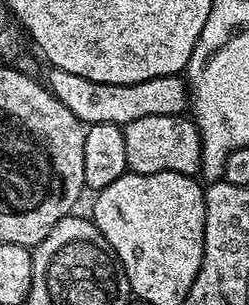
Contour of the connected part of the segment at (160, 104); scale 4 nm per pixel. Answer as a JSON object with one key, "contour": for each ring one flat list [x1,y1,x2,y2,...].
{"contour":[[48,69,45,85,77,120,87,126,93,124,117,124,127,127,133,120,145,116,183,116,188,113,191,91,186,77,179,74,157,76,153,80,141,80,141,84,101,84,97,80,85,80,85,76,73,76,73,72]]}

